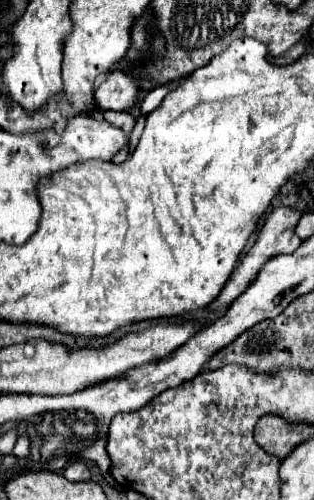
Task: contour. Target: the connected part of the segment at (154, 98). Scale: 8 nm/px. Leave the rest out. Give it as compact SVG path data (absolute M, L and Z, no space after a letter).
M174 81L174 83L170 83L170 85L156 87L156 89L148 91L148 93L142 97L142 101L140 101L140 115L148 115L150 111L154 111L154 109L160 105L160 101L166 97L166 93L172 91L172 89L176 89L178 83L180 83L180 81Z

